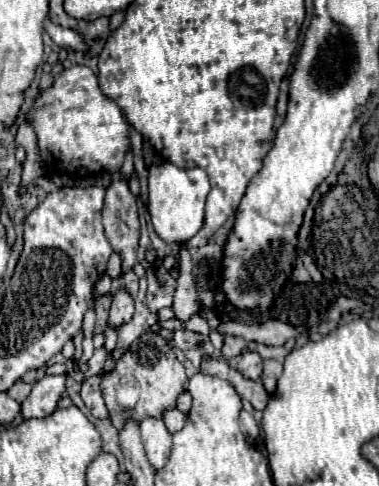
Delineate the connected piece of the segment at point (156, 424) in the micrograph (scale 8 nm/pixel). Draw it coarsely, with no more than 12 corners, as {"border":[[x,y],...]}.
{"border":[[163,419],[141,421],[147,459],[155,469],[167,463],[171,433]]}

